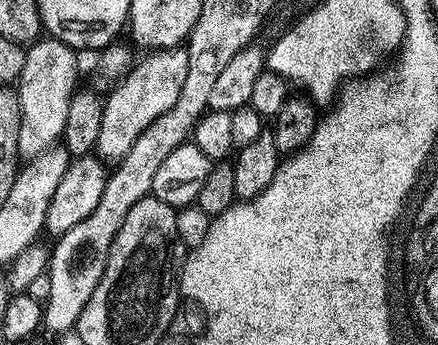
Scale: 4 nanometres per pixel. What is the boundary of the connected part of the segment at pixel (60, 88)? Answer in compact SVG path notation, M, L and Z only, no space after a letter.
M51 37L41 38L27 48L24 69L18 78L22 130L17 147L26 157L40 155L63 136L70 103L78 87L76 55L75 48Z

